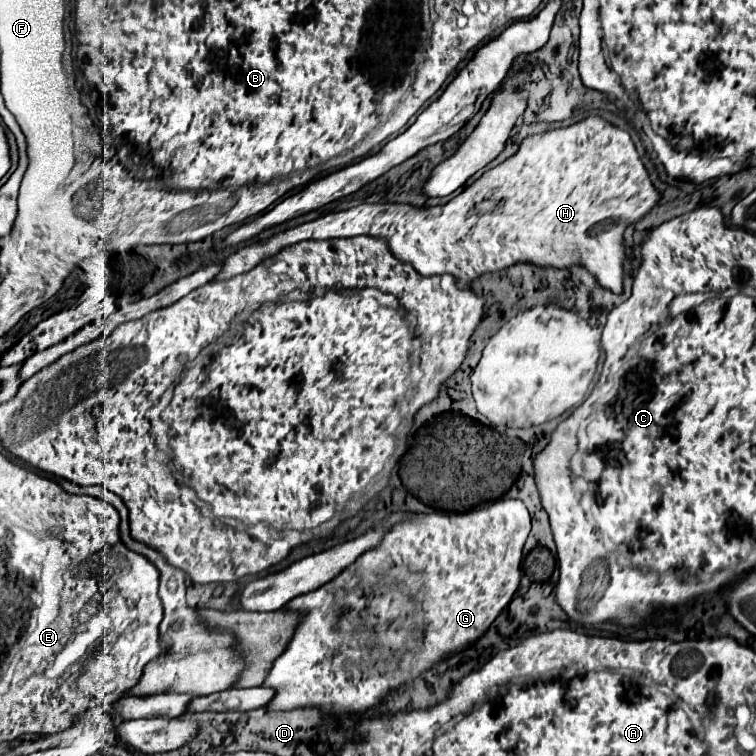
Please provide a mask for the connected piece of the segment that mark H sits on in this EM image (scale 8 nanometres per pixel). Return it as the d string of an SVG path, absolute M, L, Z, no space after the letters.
M588 117L566 129L558 129L540 137L526 139L514 157L506 159L502 165L494 167L492 171L486 171L462 195L458 195L456 199L452 199L450 203L442 207L418 209L412 205L376 203L376 205L358 205L354 209L340 211L340 213L328 213L310 223L282 231L270 237L266 243L258 243L258 245L254 243L250 247L236 251L234 255L226 259L226 265L222 267L222 273L218 275L218 279L230 279L234 275L246 273L252 267L256 267L262 259L276 255L282 247L294 245L298 241L374 235L374 237L386 239L390 245L390 251L400 261L410 263L420 275L450 273L458 279L460 287L470 285L476 277L480 277L480 273L500 271L518 261L530 261L536 265L552 265L560 269L570 265L582 265L598 279L602 287L610 289L612 293L622 293L622 273L624 273L622 271L622 261L624 261L622 233L630 223L636 223L638 219L642 219L658 203L658 199L660 199L660 193L650 183L648 173L638 157L638 151L634 143L630 141L630 135L606 123L602 117Z

